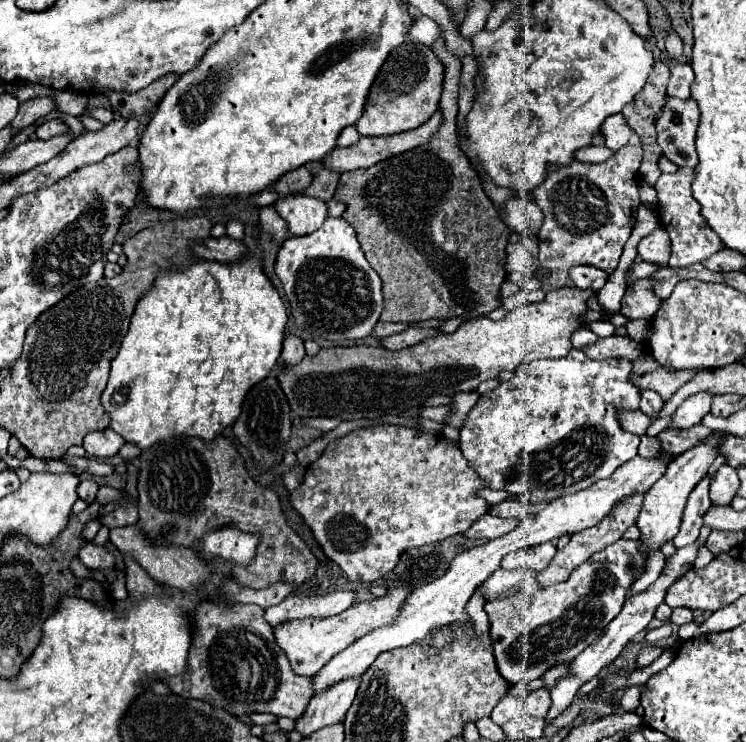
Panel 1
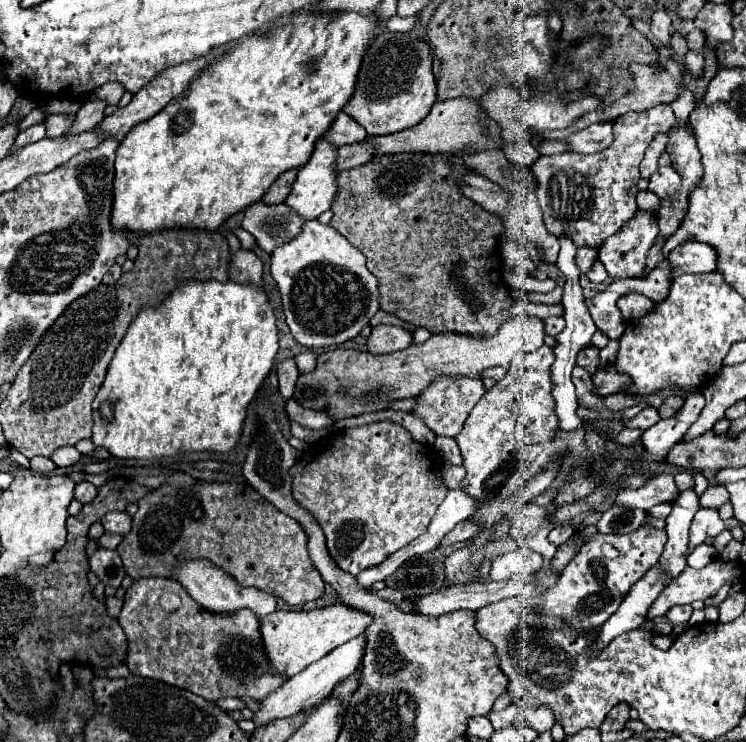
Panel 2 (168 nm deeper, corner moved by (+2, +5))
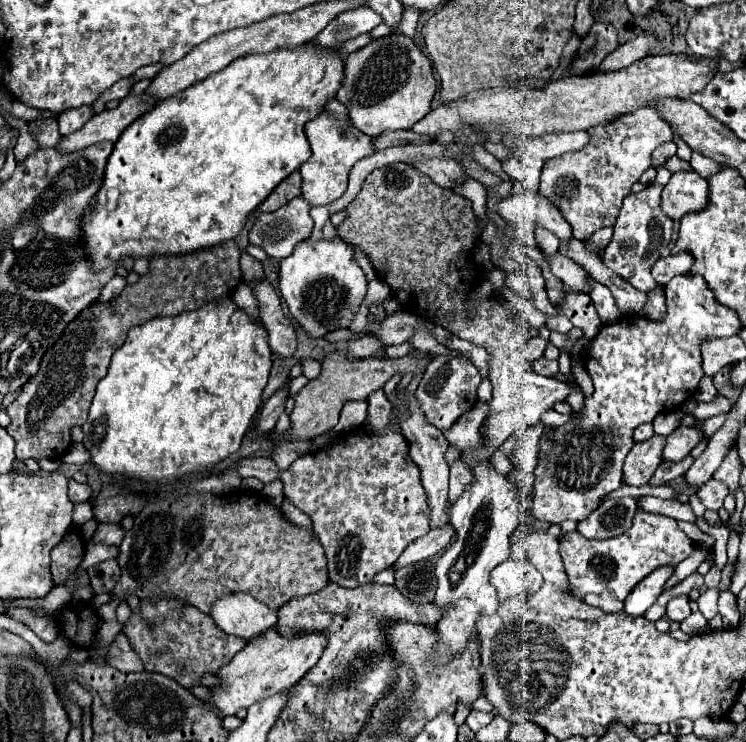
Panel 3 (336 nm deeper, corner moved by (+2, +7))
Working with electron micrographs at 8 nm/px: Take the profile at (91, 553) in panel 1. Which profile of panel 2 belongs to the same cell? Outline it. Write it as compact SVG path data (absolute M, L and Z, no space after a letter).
M98 548L90 558L90 570L100 578L104 586L114 586L114 588L118 588L122 578L126 576L120 554L116 550Z

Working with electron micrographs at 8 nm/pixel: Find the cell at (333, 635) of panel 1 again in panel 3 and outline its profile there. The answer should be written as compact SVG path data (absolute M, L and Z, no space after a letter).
M272 626L250 640L246 648L242 648L242 652L238 652L238 656L234 656L234 660L222 668L222 672L218 672L222 686L212 690L210 702L214 708L218 708L220 716L236 714L240 708L248 708L266 696L298 684L298 680L302 680L304 674L318 664L324 648L326 634L322 632L296 632L294 636L286 638L278 632L278 626Z

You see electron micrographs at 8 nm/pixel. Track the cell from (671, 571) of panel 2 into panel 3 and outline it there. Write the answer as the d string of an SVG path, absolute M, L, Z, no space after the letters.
M668 564L668 566L656 568L654 572L650 572L650 576L646 576L646 580L642 580L642 584L638 584L638 588L634 588L634 592L630 592L630 596L626 598L626 604L624 604L626 614L630 614L630 616L644 616L644 612L662 594L664 584L674 574L674 570L676 570L676 566Z

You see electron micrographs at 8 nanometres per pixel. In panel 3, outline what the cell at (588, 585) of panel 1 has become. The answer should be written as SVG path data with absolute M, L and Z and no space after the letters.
M636 512L632 528L616 538L590 540L578 530L560 538L560 556L572 596L604 612L622 612L626 596L642 578L646 578L658 566L682 562L692 550L694 542L678 528L674 518L650 512Z

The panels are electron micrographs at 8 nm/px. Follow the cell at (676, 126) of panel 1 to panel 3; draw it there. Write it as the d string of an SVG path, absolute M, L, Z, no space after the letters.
M694 170L672 174L662 190L662 210L674 222L688 212L698 212L706 206L708 182Z

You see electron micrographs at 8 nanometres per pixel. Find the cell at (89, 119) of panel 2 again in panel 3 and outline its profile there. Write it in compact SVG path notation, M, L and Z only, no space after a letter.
M122 78L122 80L118 80L114 86L110 86L110 88L92 104L94 114L100 114L100 112L104 110L104 106L106 106L110 100L122 100L122 98L130 92L132 84L134 84L132 78Z

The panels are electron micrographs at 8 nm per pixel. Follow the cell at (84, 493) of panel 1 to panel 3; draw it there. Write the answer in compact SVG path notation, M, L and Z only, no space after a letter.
M70 480L70 492L68 492L70 500L76 504L76 502L88 502L90 496L92 496L92 490L88 484L78 484L76 480Z

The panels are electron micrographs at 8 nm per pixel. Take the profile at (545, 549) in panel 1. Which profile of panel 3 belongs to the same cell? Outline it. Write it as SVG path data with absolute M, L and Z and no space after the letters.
M504 560L498 564L492 574L490 582L498 592L498 598L514 596L514 594L530 594L542 586L542 574L526 560Z

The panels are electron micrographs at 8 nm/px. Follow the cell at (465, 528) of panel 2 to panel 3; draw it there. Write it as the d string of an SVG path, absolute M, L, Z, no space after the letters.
M446 524L446 526L430 530L426 536L422 536L420 540L416 540L414 544L410 544L402 552L402 556L398 558L398 562L394 564L394 568L406 566L406 564L416 564L420 560L426 560L426 558L438 554L440 550L444 550L450 544L450 540L452 540L454 534L456 534L456 530L454 530L452 524Z

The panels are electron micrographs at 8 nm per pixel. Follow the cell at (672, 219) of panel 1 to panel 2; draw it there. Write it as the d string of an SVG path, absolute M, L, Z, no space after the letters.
M658 168L650 180L648 180L648 190L652 190L658 198L666 198L676 192L680 186L680 176L674 172L674 168Z

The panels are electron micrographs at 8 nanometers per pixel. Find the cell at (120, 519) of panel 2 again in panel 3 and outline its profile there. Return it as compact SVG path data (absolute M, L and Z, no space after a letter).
M98 524L98 530L94 534L94 540L114 546L120 546L122 538L124 538L124 530L120 524Z

